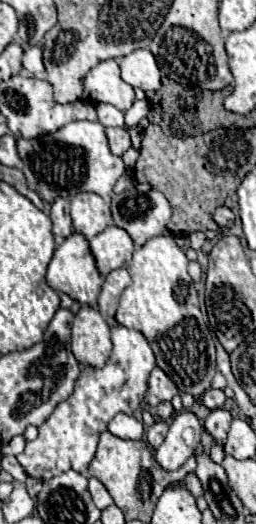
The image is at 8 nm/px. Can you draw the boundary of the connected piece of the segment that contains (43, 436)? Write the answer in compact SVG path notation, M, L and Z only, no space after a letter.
M123 326L111 328L111 342L113 352L107 364L103 368L83 368L73 394L39 426L39 436L33 442L27 442L25 450L17 454L27 476L43 480L49 474L55 476L65 470L87 474L87 466L97 450L99 434L107 430L107 422L119 412L131 416L143 402L149 374L155 368L155 356L149 342L141 332Z

